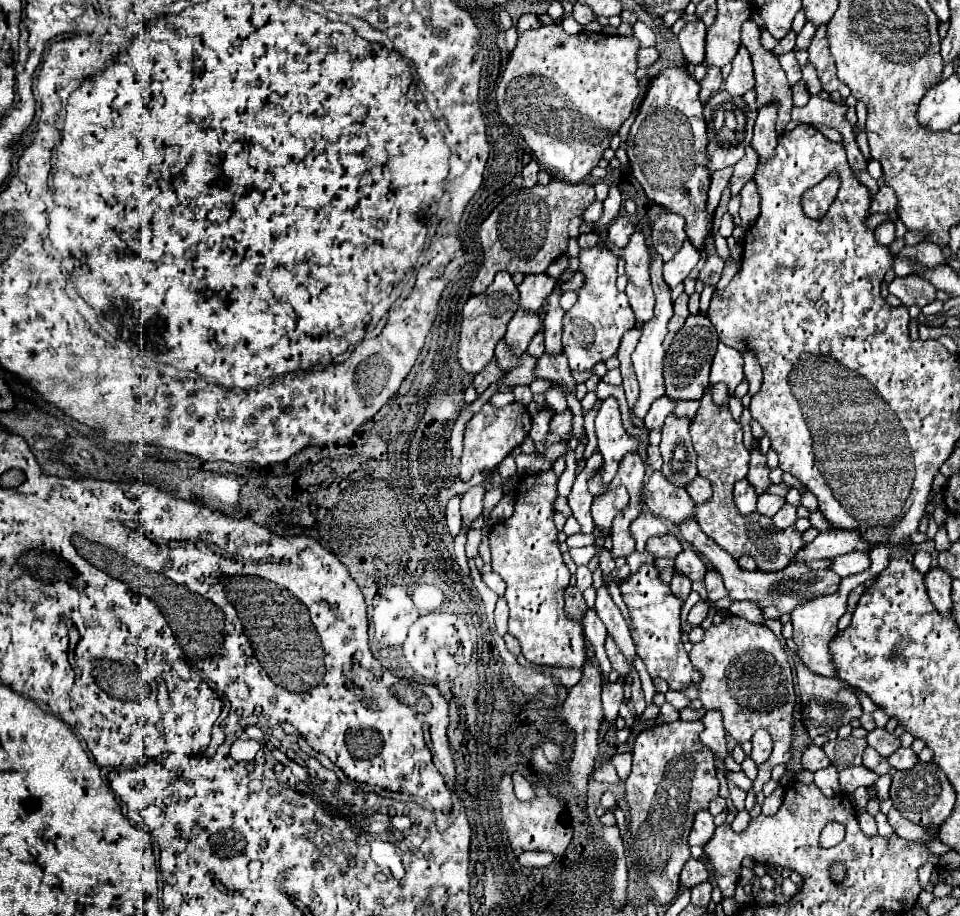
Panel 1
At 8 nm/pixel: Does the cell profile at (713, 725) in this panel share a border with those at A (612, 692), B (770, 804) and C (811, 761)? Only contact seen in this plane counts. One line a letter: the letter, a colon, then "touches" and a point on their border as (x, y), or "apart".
A: apart
B: apart
C: apart

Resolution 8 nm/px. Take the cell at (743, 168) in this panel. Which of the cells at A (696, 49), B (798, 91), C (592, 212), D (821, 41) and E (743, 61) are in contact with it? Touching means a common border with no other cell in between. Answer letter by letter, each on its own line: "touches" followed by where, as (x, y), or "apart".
A: apart
B: apart
C: apart
D: apart
E: apart

